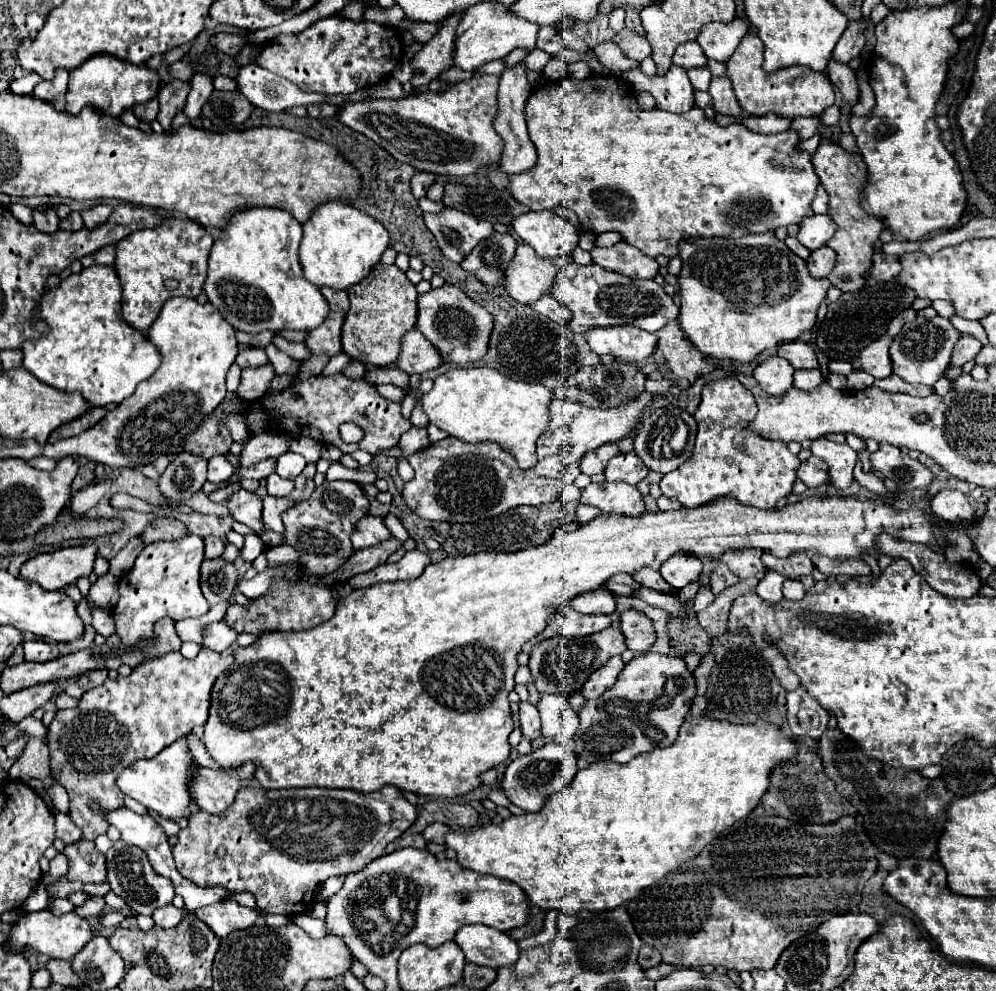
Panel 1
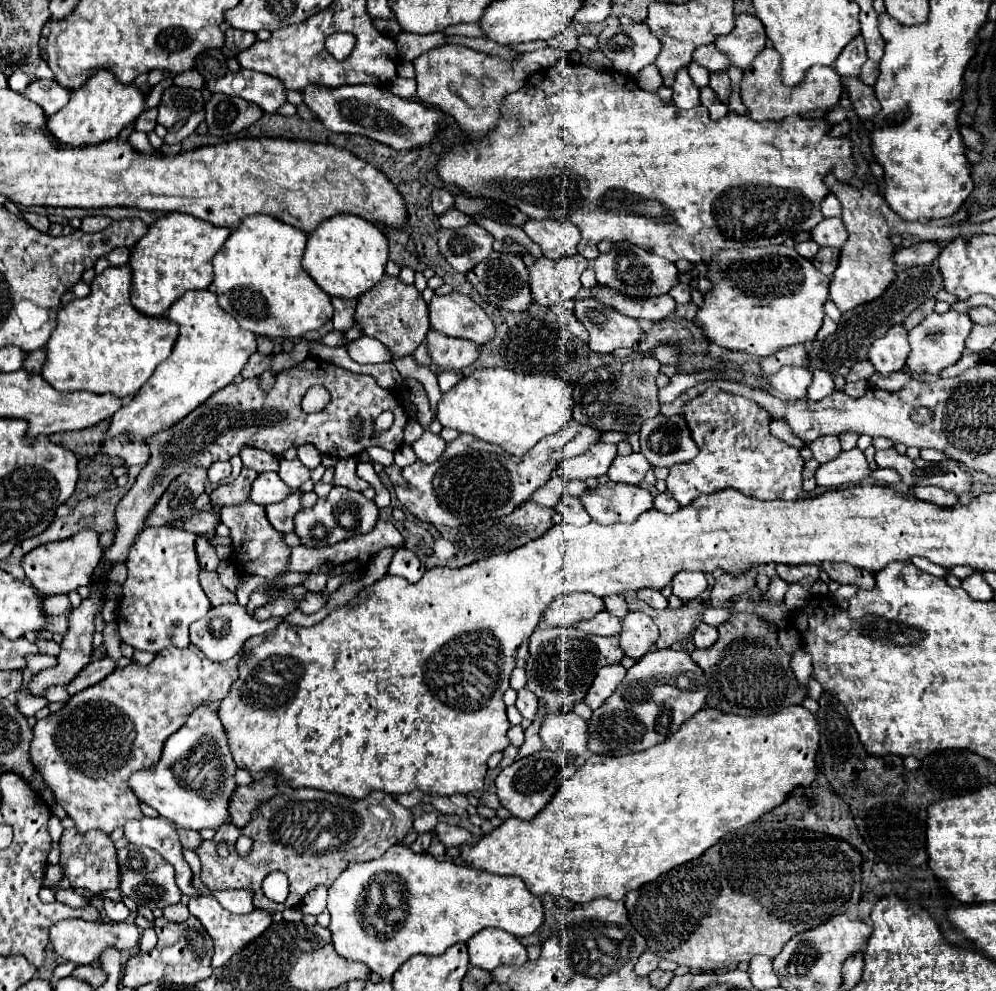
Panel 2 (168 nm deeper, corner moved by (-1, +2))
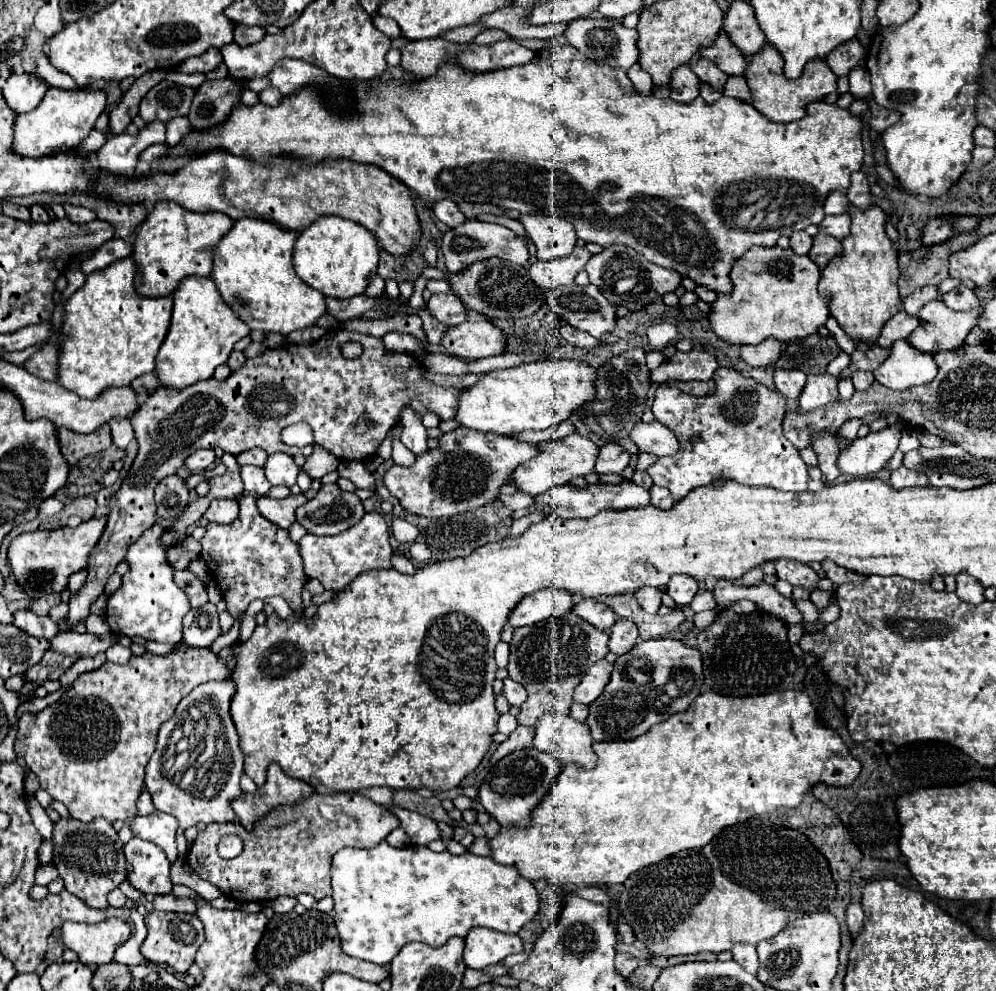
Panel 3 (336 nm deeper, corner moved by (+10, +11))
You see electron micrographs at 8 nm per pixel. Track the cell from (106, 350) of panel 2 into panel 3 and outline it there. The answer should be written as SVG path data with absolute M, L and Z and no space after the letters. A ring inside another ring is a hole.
M124 258L120 262L114 262L108 268L96 270L86 276L86 282L80 290L72 294L72 298L66 302L64 310L64 342L60 344L60 384L82 398L96 400L100 392L108 388L120 388L130 386L130 382L142 374L148 374L156 366L156 354L160 344L166 338L168 326L170 326L170 314L172 314L172 296L164 298L146 298L140 296L134 288L134 274L136 264L132 258Z

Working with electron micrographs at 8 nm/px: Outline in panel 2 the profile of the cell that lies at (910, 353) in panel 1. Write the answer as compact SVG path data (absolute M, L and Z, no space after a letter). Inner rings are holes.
M947 311L943 315L931 313L927 315L917 327L913 327L907 335L911 353L907 357L905 367L917 377L917 375L939 375L941 369L955 365L965 349L965 339L973 327L973 321L969 319L967 313L957 313L957 311Z

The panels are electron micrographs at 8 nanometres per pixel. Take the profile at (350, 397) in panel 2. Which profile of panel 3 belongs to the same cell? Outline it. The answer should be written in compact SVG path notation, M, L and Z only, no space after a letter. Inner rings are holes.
M340 328L340 330L326 332L320 340L316 340L312 344L284 344L274 350L268 348L264 354L246 360L244 366L240 370L232 372L224 382L208 378L208 380L196 382L196 386L188 386L184 390L168 390L162 386L158 390L154 390L150 394L150 398L136 410L136 414L130 420L136 440L140 444L140 450L128 472L128 478L122 482L120 490L110 500L108 524L106 524L106 530L104 530L100 542L96 544L94 552L90 554L86 584L82 586L82 590L76 596L70 598L70 612L68 612L70 624L78 624L88 618L90 604L104 592L106 580L114 574L116 566L124 560L128 546L132 542L136 542L136 538L140 538L140 534L144 534L144 530L148 530L148 526L156 524L154 488L166 476L174 474L184 464L186 456L190 456L194 450L222 448L224 452L236 456L236 454L252 450L252 448L262 448L268 454L286 452L290 456L296 456L296 454L310 456L314 452L314 446L322 446L324 450L334 454L338 460L356 460L356 462L368 460L368 458L376 456L376 450L380 448L386 432L394 424L398 424L402 410L414 398L422 400L426 404L426 408L430 412L434 412L440 420L454 420L458 398L460 398L462 390L454 388L454 386L438 386L438 384L422 378L422 372L424 372L424 368L414 354L386 350L382 338L374 338L374 336L366 336L360 332L350 332L350 330ZM350 340L360 342L364 346L362 356L356 360L346 360L340 352L340 344L350 342ZM360 418L370 422L370 428L366 434L352 432L354 424ZM296 422L310 424L310 428L314 432L314 444L310 444L302 450L294 448L294 446L286 446L280 440L280 432L286 426L296 424Z

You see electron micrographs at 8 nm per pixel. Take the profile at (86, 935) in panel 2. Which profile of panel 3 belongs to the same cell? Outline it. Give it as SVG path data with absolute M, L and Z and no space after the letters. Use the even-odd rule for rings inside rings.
M108 918L98 924L66 922L60 932L64 944L78 954L82 964L88 966L114 962L116 948L132 936L132 928L118 918Z

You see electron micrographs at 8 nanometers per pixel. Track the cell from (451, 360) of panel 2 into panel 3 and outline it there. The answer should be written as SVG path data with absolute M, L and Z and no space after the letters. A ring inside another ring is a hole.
M490 320L464 322L446 332L442 346L452 356L464 360L480 360L504 354L508 350L508 334L504 334Z

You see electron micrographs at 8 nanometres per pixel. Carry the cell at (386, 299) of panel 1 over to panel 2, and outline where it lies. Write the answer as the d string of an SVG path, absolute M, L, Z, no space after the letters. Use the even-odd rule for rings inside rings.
M385 273L371 291L365 291L357 299L355 325L361 327L363 335L381 341L393 357L407 357L423 343L429 331L429 311L415 285L407 285L399 277Z

